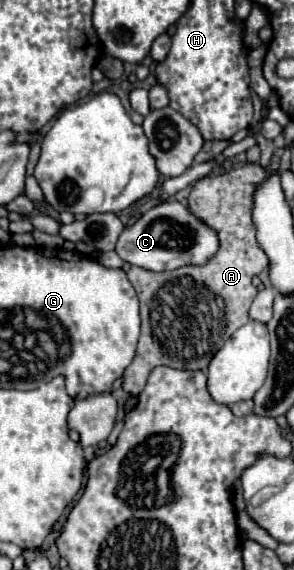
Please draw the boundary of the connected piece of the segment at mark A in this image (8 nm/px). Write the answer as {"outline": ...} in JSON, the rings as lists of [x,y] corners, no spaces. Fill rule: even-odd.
{"outline":[[[240,164],[238,168],[200,178],[190,196],[188,196],[188,208],[190,212],[202,220],[208,228],[212,228],[218,234],[220,248],[212,260],[204,266],[182,266],[172,272],[148,272],[144,268],[132,266],[128,270],[128,280],[138,292],[140,300],[140,318],[142,318],[142,332],[138,340],[136,358],[124,372],[124,384],[122,388],[130,392],[132,396],[138,396],[144,390],[146,378],[152,368],[156,366],[170,366],[170,368],[182,368],[182,370],[204,370],[212,356],[224,346],[224,342],[244,326],[248,318],[248,308],[256,296],[256,286],[252,286],[252,278],[258,276],[262,270],[268,268],[268,256],[256,242],[256,228],[252,224],[252,196],[256,188],[266,180],[266,170],[260,164]]]}

